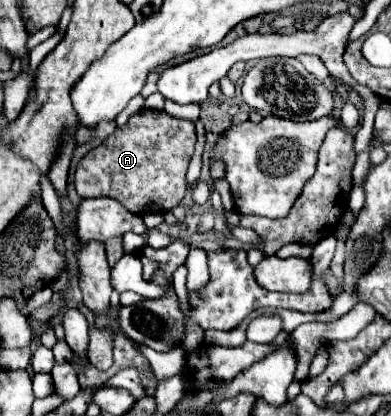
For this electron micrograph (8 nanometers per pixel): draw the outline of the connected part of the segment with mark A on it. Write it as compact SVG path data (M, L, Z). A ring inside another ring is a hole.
M139 109L135 115L131 115L131 119L123 125L123 127L117 127L113 135L109 135L101 145L97 145L93 149L93 159L95 161L81 161L77 171L75 171L75 189L77 189L77 195L79 197L111 197L115 201L119 201L123 207L127 207L131 213L135 215L145 215L145 213L163 213L163 211L171 211L187 193L187 181L185 181L185 173L187 173L187 165L189 165L189 159L193 155L193 149L195 149L195 125L191 121L183 121L183 119L177 119L177 117L171 117L167 115L165 111L157 111L157 109Z

